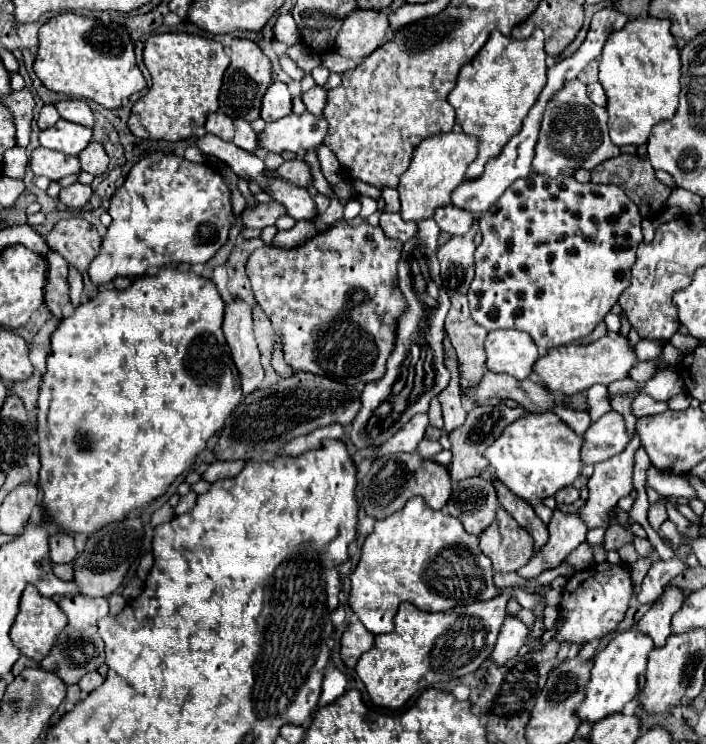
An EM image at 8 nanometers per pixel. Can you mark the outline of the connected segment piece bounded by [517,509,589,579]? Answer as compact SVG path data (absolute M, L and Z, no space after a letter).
M555 509L553 517L549 521L549 541L545 549L537 551L531 561L517 569L517 575L524 579L537 577L541 571L557 567L577 545L581 545L587 539L587 525L581 519L579 513L565 513Z

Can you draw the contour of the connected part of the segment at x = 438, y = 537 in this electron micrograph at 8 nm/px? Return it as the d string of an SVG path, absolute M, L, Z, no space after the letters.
M413 497L401 511L377 521L373 533L365 539L361 561L351 575L349 605L353 607L359 621L377 635L393 631L393 619L397 615L397 607L403 601L409 601L423 611L447 611L459 605L471 605L475 601L499 597L505 591L507 589L495 587L491 561L485 557L485 553L481 553L479 539L471 533L465 533L461 521L455 517L447 515L445 511L429 509L421 497Z

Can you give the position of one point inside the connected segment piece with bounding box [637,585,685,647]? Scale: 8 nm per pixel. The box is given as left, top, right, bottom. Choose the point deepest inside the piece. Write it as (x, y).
(656, 622)

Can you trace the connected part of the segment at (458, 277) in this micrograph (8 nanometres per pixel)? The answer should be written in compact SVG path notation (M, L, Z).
M479 219L473 221L473 229L461 237L451 237L443 247L439 247L437 257L441 263L443 289L447 293L467 293L475 275L475 243L473 237L479 233Z

